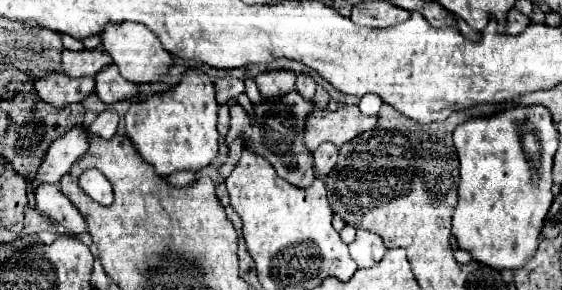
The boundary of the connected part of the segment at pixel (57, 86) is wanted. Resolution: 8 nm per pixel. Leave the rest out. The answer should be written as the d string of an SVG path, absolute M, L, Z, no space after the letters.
M53 72L33 80L39 98L53 106L65 106L85 100L93 92L93 78L69 78L63 72Z

